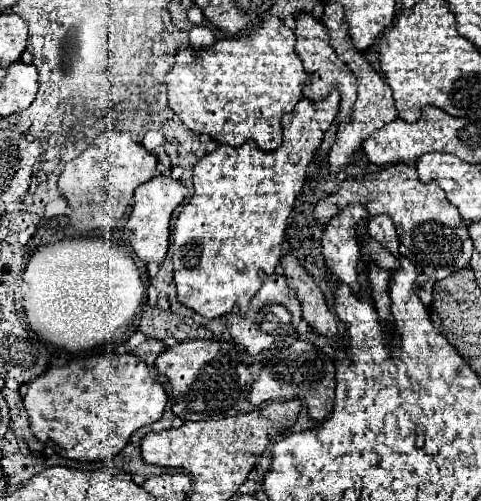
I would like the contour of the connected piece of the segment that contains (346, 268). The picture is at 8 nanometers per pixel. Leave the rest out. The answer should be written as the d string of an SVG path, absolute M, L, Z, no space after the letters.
M359 203L347 205L327 225L321 237L323 257L331 273L359 293L357 263L359 263L359 221L367 217L367 209Z

